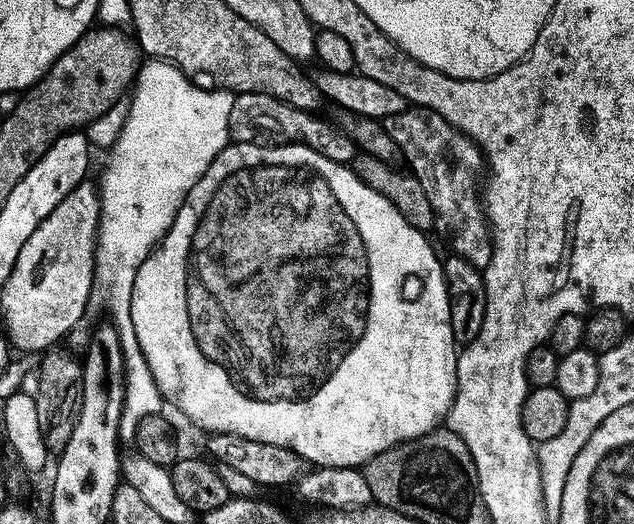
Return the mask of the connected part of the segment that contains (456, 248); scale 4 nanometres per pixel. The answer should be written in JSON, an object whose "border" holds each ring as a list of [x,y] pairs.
{"border":[[[409,106],[405,112],[392,114],[384,120],[384,127],[388,135],[392,138],[395,149],[407,160],[409,171],[419,180],[424,188],[424,193],[432,204],[435,214],[435,224],[437,234],[443,236],[450,243],[449,251],[455,256],[464,258],[472,262],[479,270],[484,270],[490,264],[490,259],[494,253],[494,241],[492,239],[492,229],[487,221],[484,211],[484,204],[478,200],[461,184],[458,180],[474,180],[478,176],[478,171],[483,171],[484,157],[477,144],[470,137],[465,136],[458,128],[452,127],[440,114],[436,114],[430,108],[420,108]]]}

